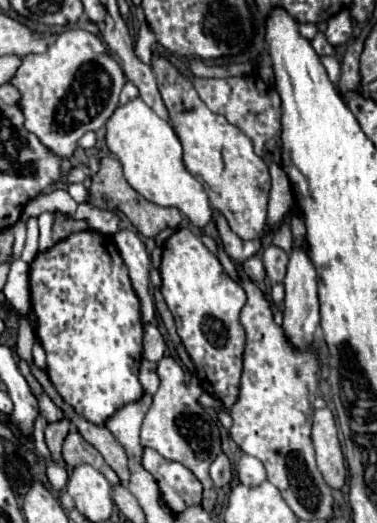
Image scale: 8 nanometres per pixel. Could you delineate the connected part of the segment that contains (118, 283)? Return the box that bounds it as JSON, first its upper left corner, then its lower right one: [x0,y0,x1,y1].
[29,230,143,424]

